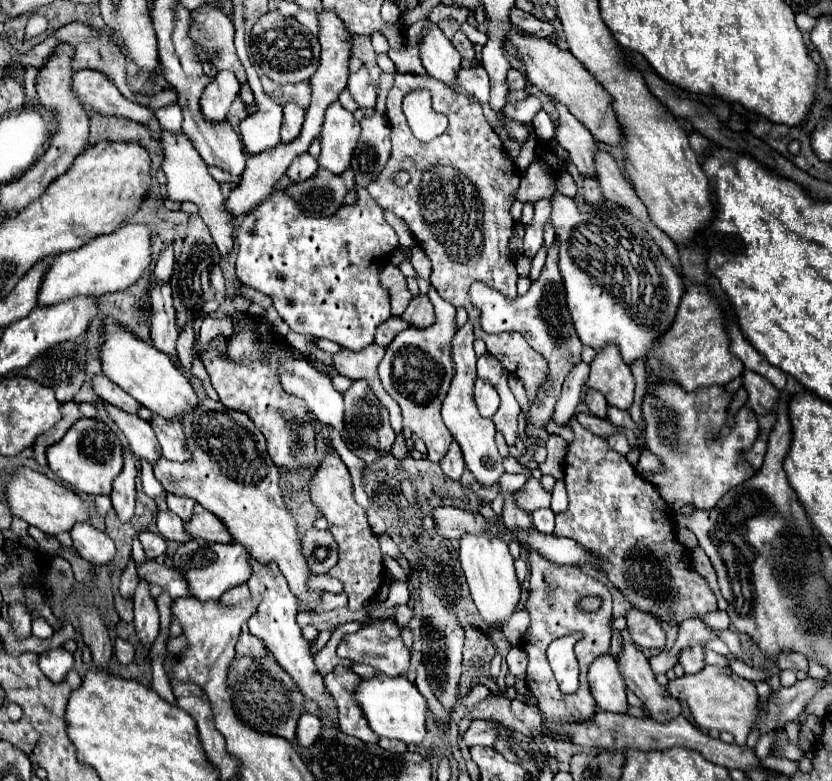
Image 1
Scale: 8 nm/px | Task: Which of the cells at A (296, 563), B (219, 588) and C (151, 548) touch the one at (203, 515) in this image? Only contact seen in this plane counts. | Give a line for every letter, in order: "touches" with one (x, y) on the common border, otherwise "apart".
A: touches (217, 518)
B: touches (211, 542)
C: apart

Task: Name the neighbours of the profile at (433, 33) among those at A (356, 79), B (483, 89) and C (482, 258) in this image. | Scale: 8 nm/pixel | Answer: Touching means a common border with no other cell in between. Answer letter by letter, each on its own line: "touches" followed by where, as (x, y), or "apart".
A: apart
B: touches (455, 78)
C: touches (441, 81)

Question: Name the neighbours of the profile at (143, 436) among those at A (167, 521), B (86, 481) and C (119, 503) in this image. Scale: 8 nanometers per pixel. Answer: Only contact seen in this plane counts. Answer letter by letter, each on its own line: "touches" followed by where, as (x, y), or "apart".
A: apart
B: touches (121, 436)
C: touches (131, 450)

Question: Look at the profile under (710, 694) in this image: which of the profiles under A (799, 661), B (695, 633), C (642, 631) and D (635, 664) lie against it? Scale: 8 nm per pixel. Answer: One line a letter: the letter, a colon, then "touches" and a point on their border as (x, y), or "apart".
A: apart
B: apart
C: apart
D: touches (671, 695)

